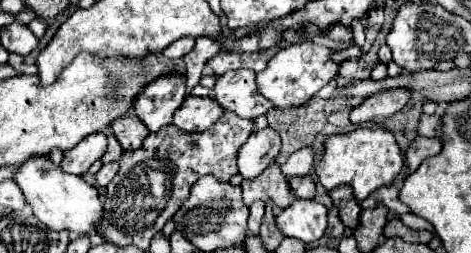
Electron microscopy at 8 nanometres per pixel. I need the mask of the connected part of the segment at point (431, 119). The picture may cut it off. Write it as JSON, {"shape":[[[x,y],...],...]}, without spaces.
{"shape":[[[423,114],[419,120],[419,128],[417,134],[425,136],[425,138],[433,138],[437,134],[437,128],[441,126],[441,116],[439,114]]]}

